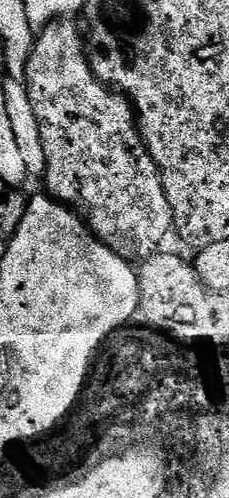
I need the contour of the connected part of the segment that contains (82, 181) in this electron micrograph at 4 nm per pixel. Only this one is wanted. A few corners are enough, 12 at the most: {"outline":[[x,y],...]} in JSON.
{"outline":[[81,28],[39,32],[23,82],[42,182],[118,257],[174,227],[127,98]]}

